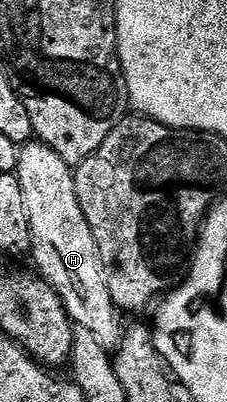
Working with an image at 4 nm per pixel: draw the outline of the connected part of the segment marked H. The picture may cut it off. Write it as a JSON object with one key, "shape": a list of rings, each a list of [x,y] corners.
{"shape":[[[31,141],[18,152],[16,174],[28,205],[28,243],[31,248],[34,246],[37,270],[60,295],[71,322],[88,329],[107,350],[117,350],[124,325],[108,289],[104,261],[100,261],[96,237],[92,237],[92,229],[76,197],[76,181],[71,164],[66,163],[64,157],[60,157],[60,153],[53,151],[47,143]]]}

